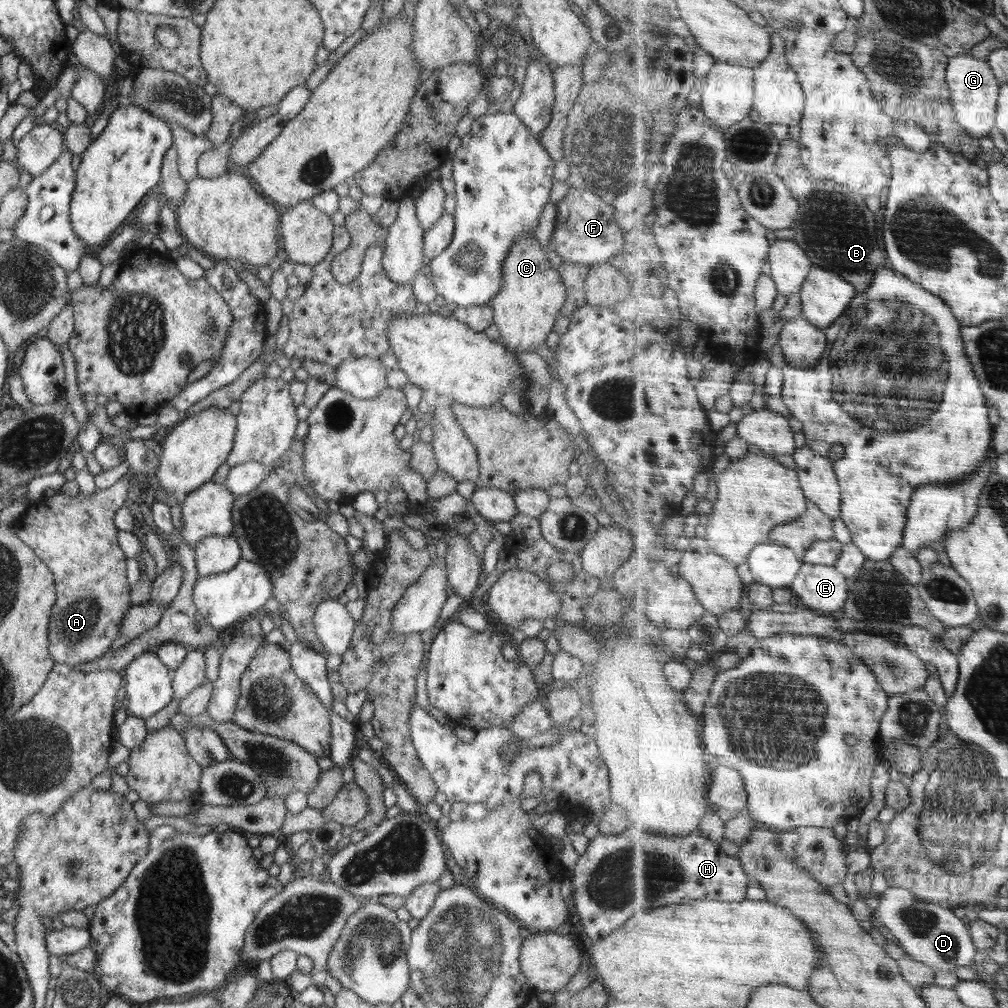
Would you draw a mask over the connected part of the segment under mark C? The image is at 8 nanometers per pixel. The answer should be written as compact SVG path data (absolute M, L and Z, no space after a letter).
M532 235L520 237L510 247L503 260L503 283L498 294L488 304L493 308L493 323L501 334L500 339L510 352L533 352L535 348L545 344L546 337L553 330L556 317L562 314L561 308L566 300L566 285L559 272L552 268L547 254L540 242Z

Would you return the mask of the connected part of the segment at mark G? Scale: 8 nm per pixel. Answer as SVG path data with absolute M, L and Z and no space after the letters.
M972 53L954 57L947 68L947 80L951 85L953 102L959 123L977 139L990 135L996 126L1002 84L992 65L976 58Z

